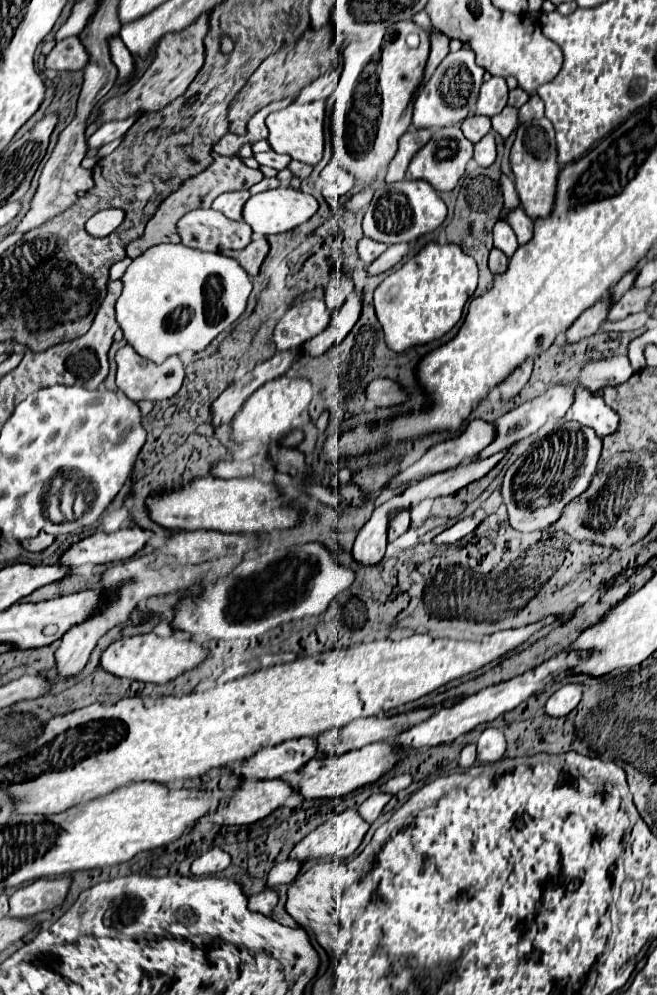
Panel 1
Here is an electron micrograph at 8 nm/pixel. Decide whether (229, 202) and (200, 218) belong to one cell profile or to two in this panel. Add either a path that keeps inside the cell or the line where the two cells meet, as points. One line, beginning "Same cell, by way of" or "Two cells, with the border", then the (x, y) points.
Two cells, with the border (211, 208), (215, 211), (220, 211), (221, 213), (223, 213), (223, 215), (225, 215), (225, 217), (228, 217), (233, 221), (243, 220)

